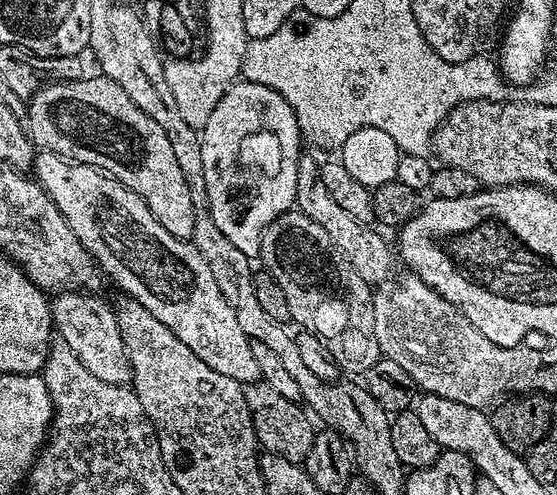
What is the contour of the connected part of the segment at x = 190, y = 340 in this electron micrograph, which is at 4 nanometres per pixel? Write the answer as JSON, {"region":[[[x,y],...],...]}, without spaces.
{"region":[[[48,151],[34,156],[31,173],[55,207],[59,207],[63,219],[67,219],[71,231],[75,231],[101,273],[108,280],[110,277],[124,296],[133,297],[147,307],[163,327],[183,339],[219,375],[242,383],[253,383],[260,378],[259,363],[251,355],[251,341],[243,327],[239,327],[231,303],[223,299],[223,291],[215,284],[207,259],[189,241],[180,241],[163,231],[142,197],[93,165],[69,161]]]}

